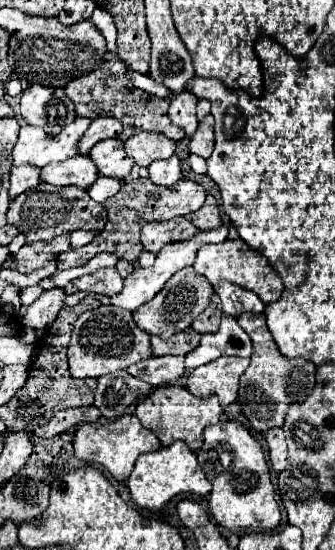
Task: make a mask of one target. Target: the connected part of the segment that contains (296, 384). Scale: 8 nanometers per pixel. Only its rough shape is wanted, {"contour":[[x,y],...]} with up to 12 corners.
{"contour":[[262,314],[238,324],[254,352],[238,402],[256,432],[282,426],[314,390],[316,366],[288,360]]}

